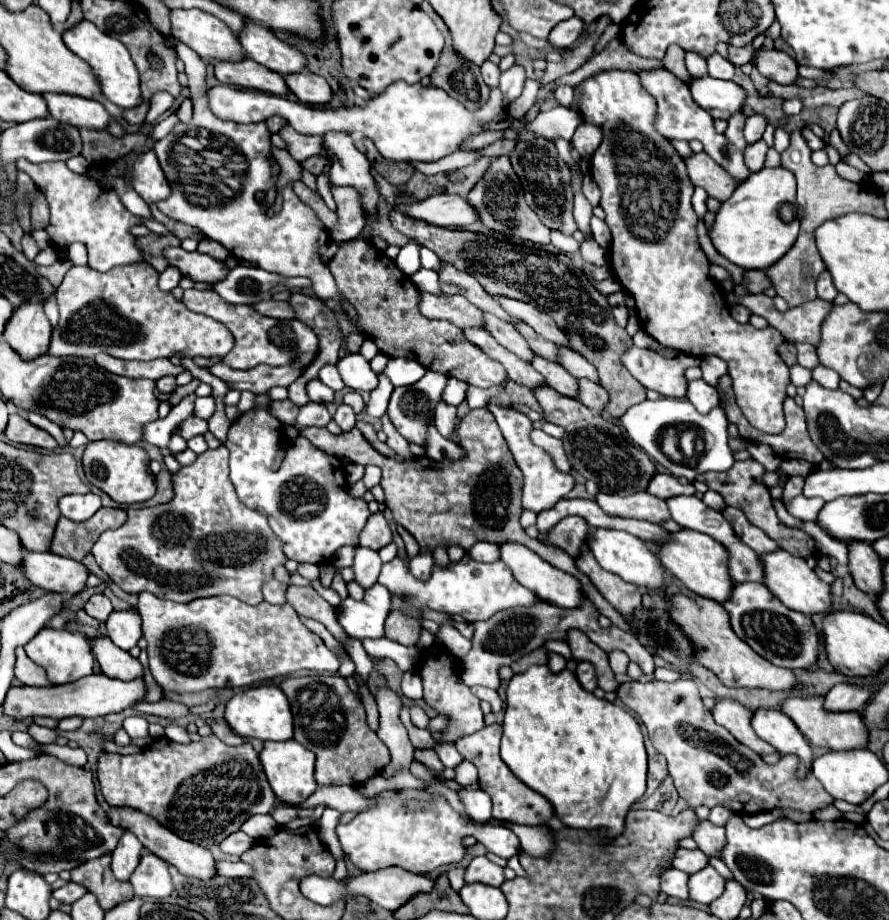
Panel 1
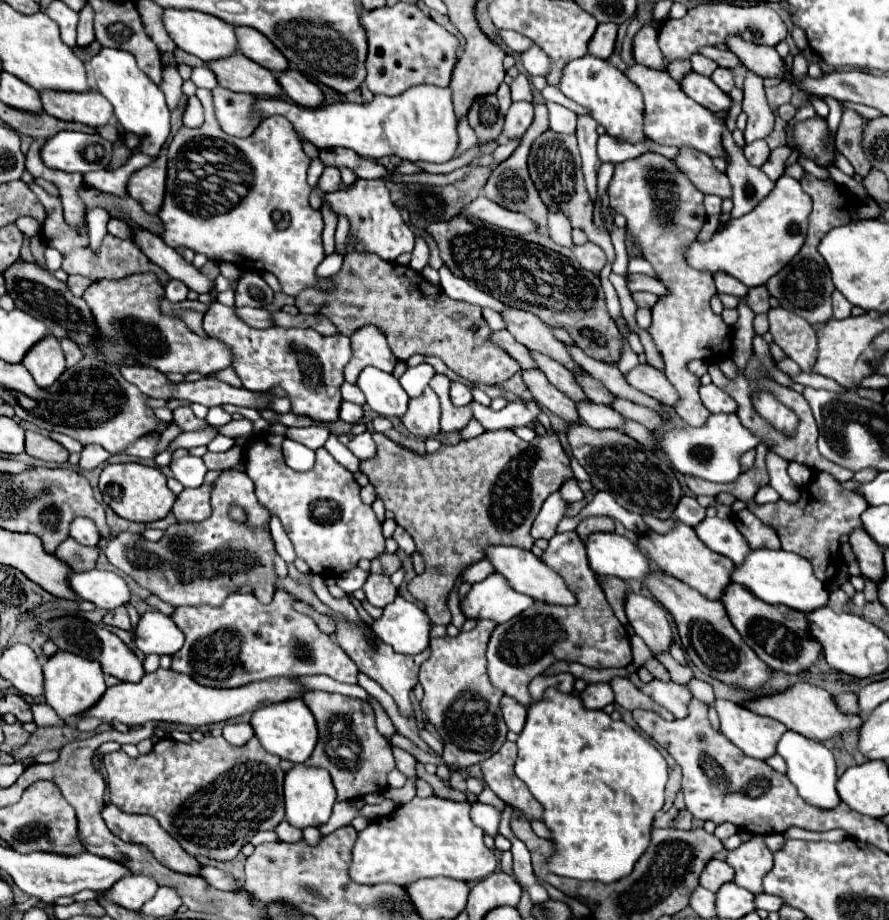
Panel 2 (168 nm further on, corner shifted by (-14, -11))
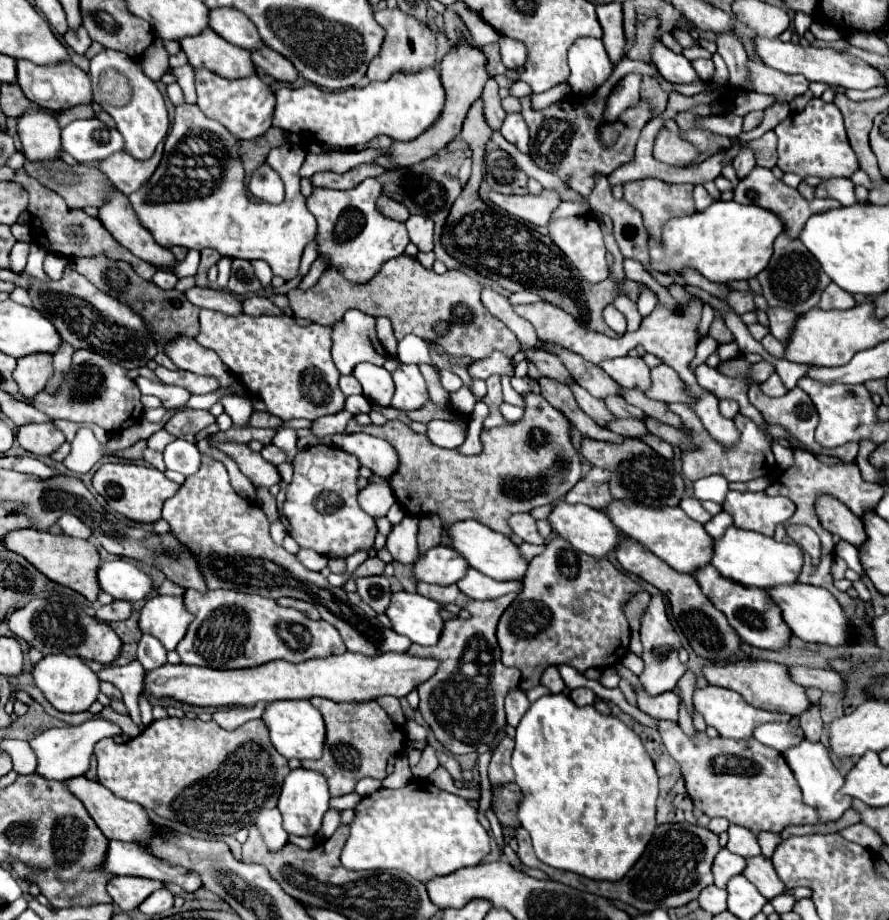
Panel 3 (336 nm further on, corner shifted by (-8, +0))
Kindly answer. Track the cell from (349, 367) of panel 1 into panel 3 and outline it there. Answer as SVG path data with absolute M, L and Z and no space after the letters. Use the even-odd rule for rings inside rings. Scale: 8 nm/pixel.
M360 363L354 369L354 377L360 381L364 395L376 405L390 405L394 393L392 375L384 367L376 367L372 363Z

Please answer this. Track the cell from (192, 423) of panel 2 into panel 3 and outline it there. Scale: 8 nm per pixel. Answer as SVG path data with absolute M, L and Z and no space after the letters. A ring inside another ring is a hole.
M186 409L176 413L168 423L166 423L166 431L170 435L174 435L176 439L186 439L190 443L196 443L196 435L206 429L208 425L214 423L214 417L208 411L194 411L194 409Z

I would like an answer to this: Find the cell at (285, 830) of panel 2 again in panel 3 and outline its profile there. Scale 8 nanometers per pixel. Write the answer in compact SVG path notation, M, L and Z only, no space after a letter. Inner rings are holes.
M276 807L260 811L260 815L256 819L256 829L260 831L260 835L270 851L280 851L288 843L288 833L282 829L282 817Z

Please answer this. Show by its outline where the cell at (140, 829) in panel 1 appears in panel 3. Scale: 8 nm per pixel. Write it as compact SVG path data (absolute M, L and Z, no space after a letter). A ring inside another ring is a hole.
M76 777L76 779L64 781L64 785L66 785L66 789L74 797L78 797L84 803L84 807L90 813L90 817L96 821L96 825L100 827L100 831L108 839L120 839L120 841L134 841L134 843L138 843L138 841L150 837L150 833L154 831L154 825L148 819L148 815L146 815L146 811L144 811L142 805L136 805L132 801L116 797L110 789L102 787L98 781L90 781L86 777Z

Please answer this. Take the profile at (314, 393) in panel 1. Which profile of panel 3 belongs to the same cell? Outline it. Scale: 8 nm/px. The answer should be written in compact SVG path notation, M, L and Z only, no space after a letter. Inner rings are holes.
M352 395L352 397L346 399L346 411L350 411L352 415L370 413L372 411L372 401L368 401L368 397L364 397L364 395Z

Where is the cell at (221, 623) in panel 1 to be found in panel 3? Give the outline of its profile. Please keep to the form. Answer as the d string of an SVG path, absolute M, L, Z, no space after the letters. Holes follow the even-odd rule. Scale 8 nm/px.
M188 589L184 593L188 609L196 615L186 637L178 645L178 655L186 665L200 665L212 669L240 669L258 667L262 663L284 659L300 663L312 657L342 655L346 645L340 633L326 621L312 621L304 613L280 607L272 599L260 595L246 595L238 591L206 591Z

